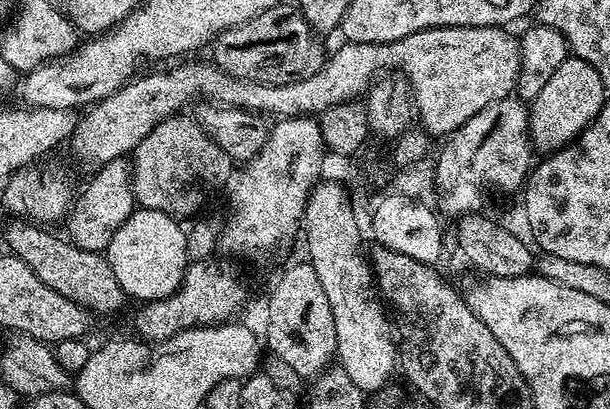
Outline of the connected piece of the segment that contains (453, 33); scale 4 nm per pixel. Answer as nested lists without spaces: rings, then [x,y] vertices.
[[[469,25],[468,27],[452,27],[451,29],[425,29],[419,33],[413,33],[408,35],[399,41],[393,41],[387,45],[369,45],[368,43],[342,43],[342,46],[335,51],[334,54],[327,56],[324,63],[320,67],[320,71],[316,71],[316,75],[308,75],[308,79],[303,81],[297,81],[296,83],[288,83],[287,85],[265,85],[264,83],[256,83],[255,81],[242,81],[238,77],[233,77],[224,72],[224,70],[219,69],[217,65],[213,63],[207,63],[205,65],[202,61],[194,61],[198,59],[190,59],[185,63],[178,63],[175,69],[166,69],[163,73],[150,73],[147,77],[141,77],[141,75],[135,76],[133,79],[126,82],[125,85],[122,85],[117,89],[112,95],[108,95],[104,99],[100,99],[95,103],[95,105],[89,106],[77,118],[77,125],[74,129],[74,132],[71,134],[68,140],[68,148],[70,147],[70,153],[83,165],[84,168],[90,169],[89,171],[96,171],[100,167],[104,167],[104,163],[112,163],[112,159],[117,157],[126,157],[127,155],[133,154],[134,149],[138,144],[141,143],[141,140],[144,139],[150,131],[156,127],[157,124],[164,122],[164,120],[169,119],[170,117],[177,117],[183,112],[182,109],[185,107],[189,101],[194,101],[197,97],[203,97],[203,102],[213,103],[214,105],[227,105],[232,109],[246,109],[250,113],[256,113],[259,115],[267,115],[266,113],[271,113],[271,118],[274,119],[285,119],[288,117],[313,117],[317,118],[324,111],[328,111],[332,107],[336,107],[342,101],[353,101],[355,99],[361,98],[363,94],[371,88],[372,80],[370,81],[370,76],[373,73],[378,73],[381,69],[399,69],[400,72],[404,73],[410,83],[410,98],[411,102],[418,120],[418,117],[422,123],[421,128],[429,135],[440,135],[439,137],[450,136],[451,133],[454,133],[459,127],[463,126],[468,119],[472,118],[473,115],[476,115],[478,111],[482,111],[484,107],[488,106],[489,103],[498,102],[500,99],[509,96],[516,88],[518,82],[518,76],[521,73],[521,44],[516,37],[512,37],[505,28],[495,27],[493,25],[485,25],[484,27],[476,27],[475,25]]]

